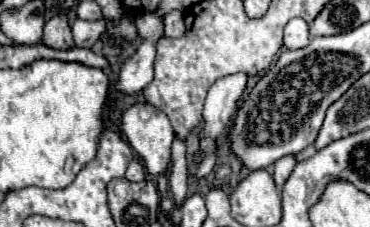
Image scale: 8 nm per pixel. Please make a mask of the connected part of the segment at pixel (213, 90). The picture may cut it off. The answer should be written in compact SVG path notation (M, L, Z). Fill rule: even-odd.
M234 73L218 79L210 87L204 103L204 113L202 113L204 115L202 137L218 139L228 131L230 121L234 119L238 109L236 103L246 89L246 79L248 79L246 73Z

